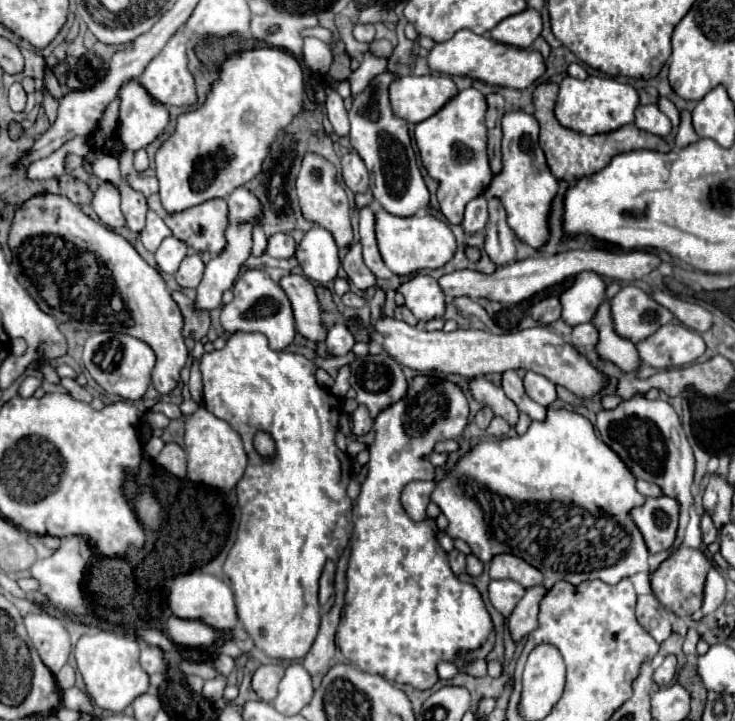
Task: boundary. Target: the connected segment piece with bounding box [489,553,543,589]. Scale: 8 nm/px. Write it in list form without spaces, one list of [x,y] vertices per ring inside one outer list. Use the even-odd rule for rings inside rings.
[[[495,555],[495,559],[491,561],[491,569],[489,569],[491,579],[513,579],[517,583],[521,583],[525,589],[541,585],[543,575],[539,569],[531,567],[529,563],[523,563],[523,559],[515,557],[515,555]]]

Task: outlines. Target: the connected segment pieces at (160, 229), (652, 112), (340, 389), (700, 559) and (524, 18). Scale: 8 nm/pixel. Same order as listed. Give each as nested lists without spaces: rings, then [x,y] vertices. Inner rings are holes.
[[[149,211],[147,213],[147,225],[145,225],[145,229],[141,231],[141,241],[143,241],[143,247],[147,249],[147,251],[157,251],[157,247],[161,245],[161,241],[165,239],[165,237],[169,237],[171,235],[171,231],[169,231],[169,227],[163,223],[163,219],[157,215],[157,213],[153,213],[153,211]]]
[[[639,105],[635,109],[635,125],[647,133],[665,137],[671,131],[671,121],[663,115],[657,105]]]
[[[343,367],[343,369],[339,371],[339,375],[337,375],[337,379],[335,379],[335,385],[331,387],[331,393],[335,393],[339,399],[343,399],[345,393],[347,393],[347,389],[349,389],[347,377],[349,377],[349,367]]]
[[[679,547],[663,563],[659,563],[659,567],[651,573],[651,589],[653,589],[655,597],[659,599],[659,603],[663,603],[663,607],[667,611],[671,611],[679,617],[693,615],[695,611],[701,609],[703,583],[705,583],[709,567],[711,567],[711,563],[703,555],[703,551],[691,549],[691,547]]]
[[[527,7],[525,11],[503,19],[491,31],[491,37],[499,43],[525,49],[531,47],[531,43],[539,37],[539,33],[541,33],[541,15],[533,7]]]

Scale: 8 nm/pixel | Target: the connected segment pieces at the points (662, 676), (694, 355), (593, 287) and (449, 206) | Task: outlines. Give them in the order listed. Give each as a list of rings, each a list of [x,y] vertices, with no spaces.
[[[667,655],[665,661],[655,669],[653,679],[655,679],[655,683],[659,687],[665,687],[665,685],[673,683],[675,675],[677,675],[677,657],[675,655]]]
[[[669,323],[659,327],[653,335],[637,343],[639,357],[645,365],[671,369],[679,365],[689,365],[705,353],[705,341],[697,331],[689,327]]]
[[[593,271],[579,273],[573,285],[561,295],[563,321],[571,327],[591,321],[593,313],[603,301],[603,293],[605,293],[605,281],[601,275],[595,275]]]
[[[469,87],[453,95],[435,115],[415,127],[415,141],[421,153],[421,161],[427,173],[439,183],[437,199],[441,213],[453,225],[463,221],[465,205],[477,195],[483,195],[493,179],[487,155],[485,111],[487,105],[483,93]]]

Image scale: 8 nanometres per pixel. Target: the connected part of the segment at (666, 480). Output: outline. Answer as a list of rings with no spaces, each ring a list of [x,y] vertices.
[[[635,393],[631,399],[621,401],[615,409],[599,411],[597,429],[601,433],[601,439],[627,463],[635,477],[657,483],[667,497],[675,497],[681,503],[679,531],[675,541],[675,545],[679,545],[683,531],[689,523],[689,505],[693,503],[691,485],[695,457],[675,409],[667,401],[651,401],[645,397],[645,393]]]

